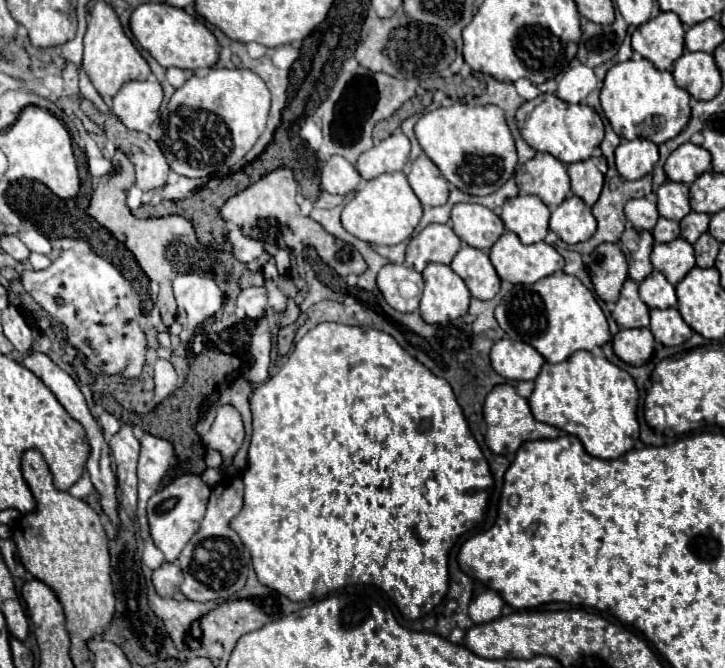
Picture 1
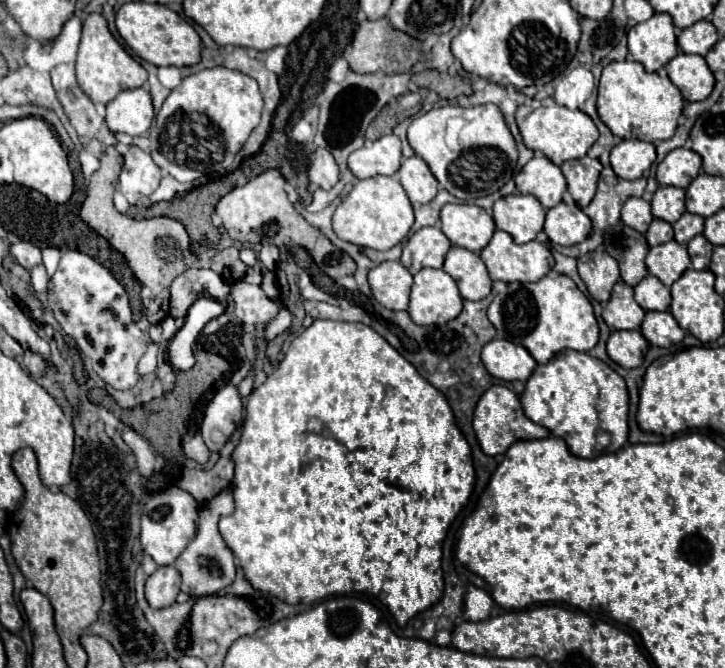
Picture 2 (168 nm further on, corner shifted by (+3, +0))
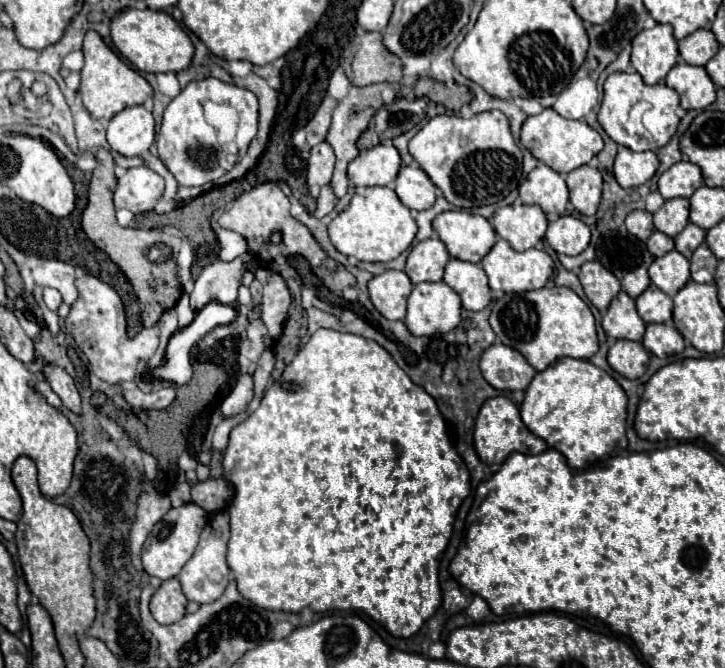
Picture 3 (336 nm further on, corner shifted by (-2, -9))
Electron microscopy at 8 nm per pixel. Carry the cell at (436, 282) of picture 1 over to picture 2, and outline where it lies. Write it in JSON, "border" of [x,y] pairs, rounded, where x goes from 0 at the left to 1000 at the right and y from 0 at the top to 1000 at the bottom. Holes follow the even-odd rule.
{"border":[[[585,400],[571,412],[563,469],[577,487],[601,487],[629,478],[637,466],[632,427],[615,406]]]}

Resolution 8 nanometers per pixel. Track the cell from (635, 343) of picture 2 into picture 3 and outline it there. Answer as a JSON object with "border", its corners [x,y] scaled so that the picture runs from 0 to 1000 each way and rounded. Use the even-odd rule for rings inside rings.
{"border":[[[851,509],[837,530],[840,548],[862,566],[884,566],[895,545],[895,530],[884,512]]]}

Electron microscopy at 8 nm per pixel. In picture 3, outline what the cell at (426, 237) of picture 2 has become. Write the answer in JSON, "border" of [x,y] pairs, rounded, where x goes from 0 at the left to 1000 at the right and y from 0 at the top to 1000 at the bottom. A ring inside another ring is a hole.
{"border":[[[592,356],[570,368],[561,383],[559,410],[570,425],[578,422],[606,422],[611,416],[611,401],[619,389],[619,377],[606,356]]]}

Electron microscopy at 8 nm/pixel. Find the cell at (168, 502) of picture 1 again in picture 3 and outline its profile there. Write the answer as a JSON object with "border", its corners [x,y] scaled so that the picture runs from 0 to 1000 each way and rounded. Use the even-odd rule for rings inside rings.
{"border":[[[261,751],[250,760],[236,760],[228,775],[222,781],[217,781],[208,793],[208,799],[203,802],[200,814],[197,814],[197,850],[206,862],[217,862],[222,868],[233,868],[241,865],[250,850],[255,847],[255,841],[266,832],[272,811],[274,811],[274,799],[286,784],[286,766]]]}

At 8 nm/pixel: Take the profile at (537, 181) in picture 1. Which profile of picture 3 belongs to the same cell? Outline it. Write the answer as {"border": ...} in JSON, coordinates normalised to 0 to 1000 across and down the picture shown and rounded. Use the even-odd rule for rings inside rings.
{"border":[[[743,243],[741,251],[716,278],[716,296],[721,305],[741,305],[752,320],[777,320],[785,301],[785,284],[779,266]]]}

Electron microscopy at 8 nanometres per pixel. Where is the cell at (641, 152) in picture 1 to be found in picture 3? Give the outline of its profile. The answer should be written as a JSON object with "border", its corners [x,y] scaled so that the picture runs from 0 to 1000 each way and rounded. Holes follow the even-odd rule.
{"border":[[[857,222],[848,237],[848,269],[857,281],[876,281],[890,275],[909,251],[909,237],[903,228],[873,228]]]}

